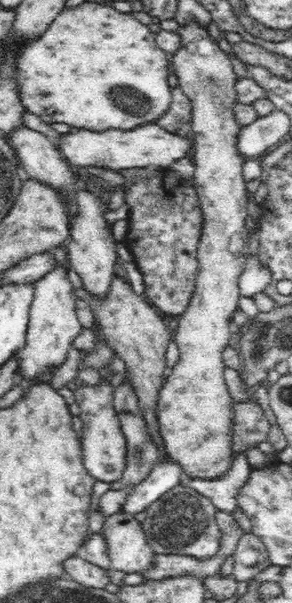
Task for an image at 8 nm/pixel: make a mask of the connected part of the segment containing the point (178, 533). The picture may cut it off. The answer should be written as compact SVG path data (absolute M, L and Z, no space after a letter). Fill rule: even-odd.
M179 483L155 500L151 508L145 509L145 517L138 518L138 521L156 554L211 558L216 555L220 543L216 512L211 501L195 488Z

